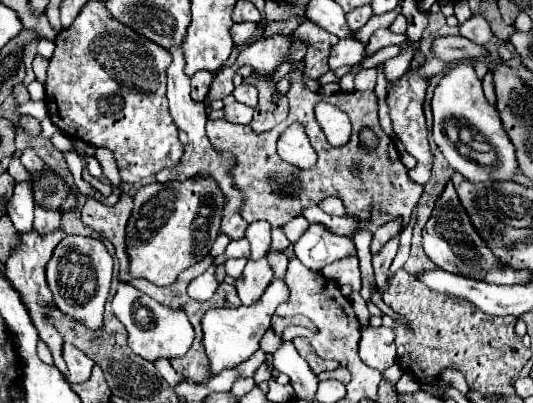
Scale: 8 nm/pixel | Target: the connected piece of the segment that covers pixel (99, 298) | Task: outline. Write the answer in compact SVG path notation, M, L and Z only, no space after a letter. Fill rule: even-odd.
M65 236L53 250L53 258L47 266L47 282L53 292L53 302L71 318L83 322L95 330L103 324L103 306L111 286L113 258L105 244L93 236Z

